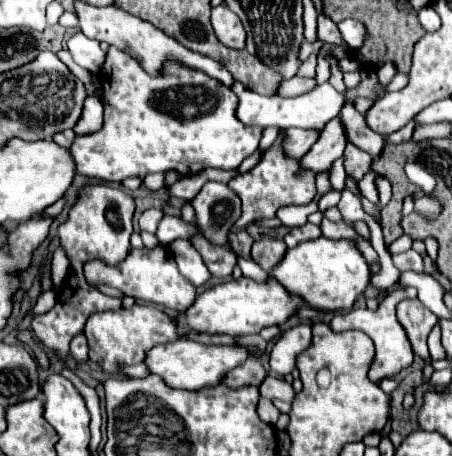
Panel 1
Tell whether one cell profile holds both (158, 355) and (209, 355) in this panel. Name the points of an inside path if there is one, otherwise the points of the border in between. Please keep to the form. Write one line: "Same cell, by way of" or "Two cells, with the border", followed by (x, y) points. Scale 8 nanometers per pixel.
Same cell, by way of (183, 368)

